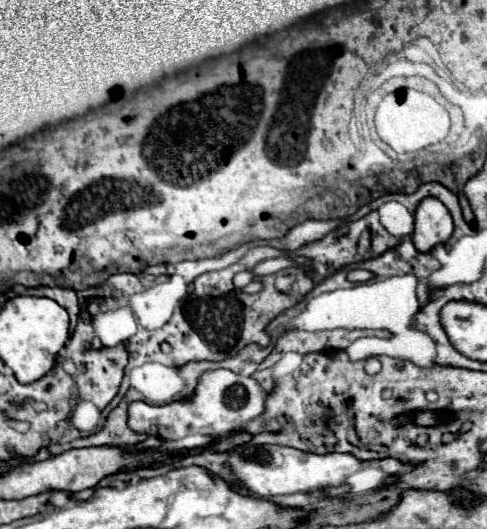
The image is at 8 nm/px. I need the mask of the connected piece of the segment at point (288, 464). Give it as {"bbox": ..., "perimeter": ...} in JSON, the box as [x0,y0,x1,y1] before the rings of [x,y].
{"bbox":[228,445,412,497],"perimeter":[[[246,445],[246,447],[238,447],[232,449],[228,453],[230,457],[230,467],[236,475],[236,479],[240,479],[244,483],[246,489],[250,489],[252,493],[256,493],[258,497],[272,497],[272,495],[288,495],[288,493],[308,493],[308,491],[316,491],[316,489],[328,489],[334,485],[342,485],[342,481],[352,475],[354,471],[370,465],[370,467],[378,467],[388,475],[398,475],[398,473],[406,473],[412,467],[410,465],[402,465],[396,459],[384,459],[384,461],[374,461],[374,463],[362,463],[356,457],[348,455],[348,453],[330,453],[330,455],[314,455],[314,453],[304,453],[298,449],[290,449],[290,447],[278,447],[278,445]]]}

